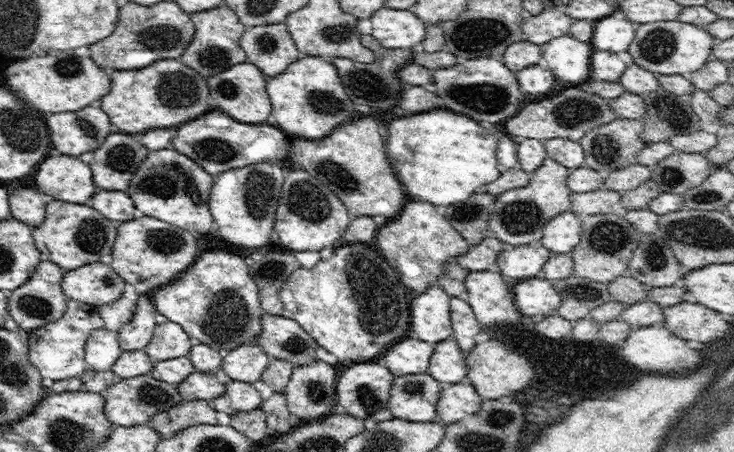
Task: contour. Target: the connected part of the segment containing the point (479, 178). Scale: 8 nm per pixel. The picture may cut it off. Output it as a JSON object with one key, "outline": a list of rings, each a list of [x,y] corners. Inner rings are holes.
{"outline":[[[432,110],[432,112],[422,112],[414,116],[404,116],[396,118],[388,126],[388,160],[396,168],[400,182],[406,186],[406,192],[412,196],[418,196],[426,202],[432,204],[448,206],[454,203],[468,200],[476,188],[478,192],[485,188],[485,184],[494,182],[500,171],[496,170],[496,147],[500,140],[500,135],[494,136],[492,131],[488,131],[484,126],[480,126],[477,120],[472,120],[468,116],[462,116],[459,112],[454,114],[450,110]]]}

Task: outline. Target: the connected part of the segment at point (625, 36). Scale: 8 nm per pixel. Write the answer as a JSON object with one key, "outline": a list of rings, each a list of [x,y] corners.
{"outline":[[[619,8],[609,15],[597,22],[590,43],[596,51],[626,52],[636,32],[632,22]]]}

